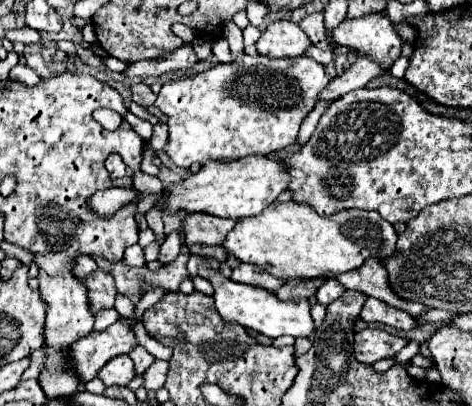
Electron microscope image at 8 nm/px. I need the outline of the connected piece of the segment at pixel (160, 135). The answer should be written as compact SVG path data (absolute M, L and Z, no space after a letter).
M155 123L153 125L153 135L149 139L155 151L163 151L167 145L167 125L165 123Z

